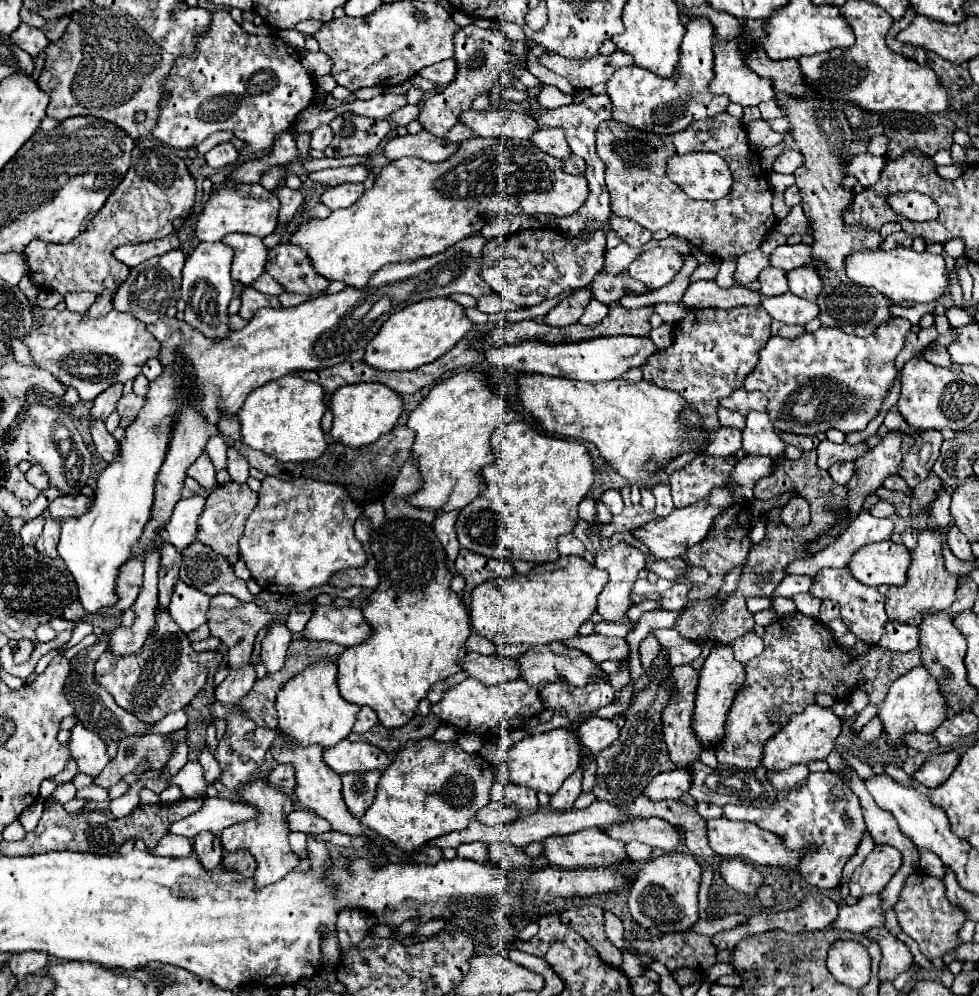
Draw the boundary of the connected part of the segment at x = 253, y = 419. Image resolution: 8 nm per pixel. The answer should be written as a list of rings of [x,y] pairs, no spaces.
[[[285,376],[251,392],[237,416],[247,446],[275,456],[279,462],[305,462],[317,460],[327,448],[327,438],[321,428],[325,410],[325,392],[319,384],[297,376]]]

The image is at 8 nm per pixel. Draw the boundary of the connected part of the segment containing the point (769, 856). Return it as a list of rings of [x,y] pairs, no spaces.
[[[719,818],[719,820],[707,820],[707,836],[709,836],[709,844],[711,848],[725,858],[741,858],[745,862],[751,864],[759,864],[759,866],[781,866],[785,870],[799,870],[801,858],[805,858],[809,852],[819,850],[817,844],[807,844],[805,848],[799,850],[789,850],[785,846],[785,840],[781,840],[781,836],[775,836],[773,832],[765,832],[761,828],[757,828],[757,824],[751,822],[735,822],[735,820],[727,820],[727,818]]]

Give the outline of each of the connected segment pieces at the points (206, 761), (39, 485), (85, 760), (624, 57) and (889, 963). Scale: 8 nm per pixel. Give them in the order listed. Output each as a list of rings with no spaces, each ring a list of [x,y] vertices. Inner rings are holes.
[[[203,748],[203,750],[201,750],[201,754],[199,754],[199,762],[201,762],[203,770],[205,770],[205,780],[207,780],[209,784],[213,784],[215,776],[219,776],[219,766],[217,766],[213,754],[209,752],[209,748]]]
[[[31,466],[29,472],[25,474],[25,478],[27,478],[27,482],[33,484],[37,490],[45,490],[45,488],[49,486],[49,484],[47,484],[47,480],[49,480],[47,472],[41,470],[41,468],[37,468],[37,466]]]
[[[77,722],[71,730],[71,740],[67,746],[71,750],[73,760],[79,766],[79,772],[83,774],[97,776],[109,762],[109,754],[103,740],[95,732],[85,730],[81,722]]]
[[[619,50],[609,56],[599,54],[589,60],[569,60],[569,58],[557,56],[555,52],[545,52],[537,60],[549,70],[553,70],[555,74],[565,76],[571,82],[571,86],[577,90],[593,88],[599,82],[607,82],[617,68],[633,64],[633,56]]]
[[[871,928],[867,932],[869,940],[877,942],[881,948],[881,968],[879,968],[879,978],[893,980],[901,972],[909,970],[913,964],[913,954],[909,952],[907,944],[901,942],[897,936],[893,936],[887,928]]]

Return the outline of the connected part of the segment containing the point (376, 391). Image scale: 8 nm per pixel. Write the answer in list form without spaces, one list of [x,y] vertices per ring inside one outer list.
[[[355,384],[343,386],[341,390],[333,392],[331,396],[331,410],[333,410],[333,428],[331,438],[351,448],[363,448],[365,444],[373,444],[385,432],[393,430],[397,420],[401,418],[405,406],[397,392],[387,388],[385,384]]]

